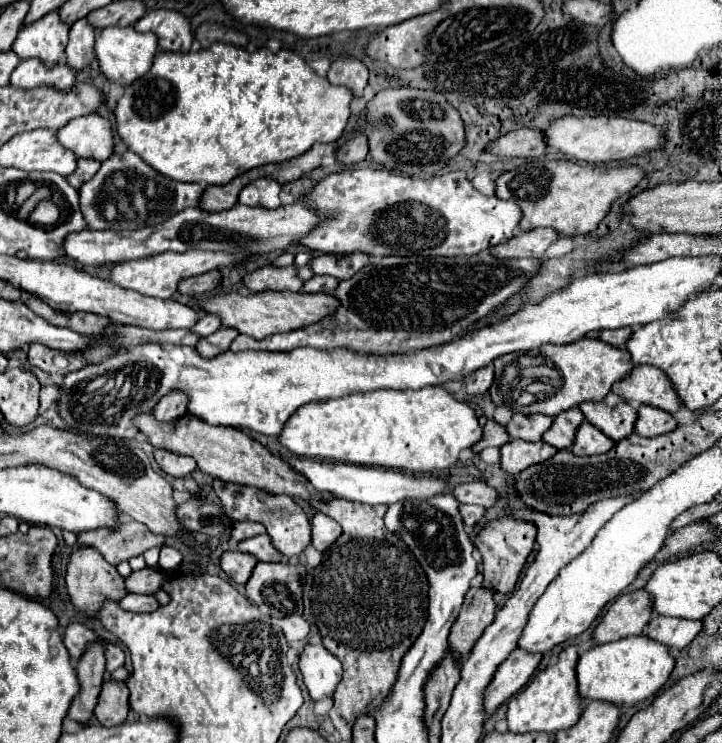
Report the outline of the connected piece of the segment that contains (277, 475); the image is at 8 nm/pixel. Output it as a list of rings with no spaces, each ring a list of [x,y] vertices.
[[[138,415],[134,419],[136,427],[150,439],[150,443],[158,449],[168,449],[178,455],[190,455],[196,459],[196,465],[202,473],[208,473],[212,477],[220,477],[224,481],[232,481],[238,485],[252,485],[262,491],[268,491],[272,495],[288,495],[298,497],[304,501],[332,501],[334,493],[316,491],[314,485],[300,475],[298,471],[292,471],[290,465],[286,465],[284,459],[268,453],[264,445],[250,439],[244,431],[232,429],[232,427],[218,427],[208,425],[198,417],[184,415],[182,419],[174,423],[158,423],[152,415]]]

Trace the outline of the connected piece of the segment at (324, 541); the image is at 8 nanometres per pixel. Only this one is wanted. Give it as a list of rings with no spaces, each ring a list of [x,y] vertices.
[[[316,513],[312,519],[312,545],[324,553],[342,533],[342,527],[324,513]]]

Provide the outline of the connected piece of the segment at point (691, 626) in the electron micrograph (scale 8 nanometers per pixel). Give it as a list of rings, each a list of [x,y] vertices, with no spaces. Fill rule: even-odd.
[[[652,615],[644,635],[670,649],[684,649],[698,635],[700,629],[702,629],[702,621],[666,619],[662,615]]]

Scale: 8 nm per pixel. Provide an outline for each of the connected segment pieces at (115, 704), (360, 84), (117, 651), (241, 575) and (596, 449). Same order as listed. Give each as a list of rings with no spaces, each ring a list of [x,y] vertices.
[[[108,679],[102,685],[102,693],[100,693],[98,705],[94,709],[94,715],[100,721],[100,725],[104,725],[104,727],[122,725],[130,711],[128,697],[130,697],[130,691],[128,691],[126,683]]]
[[[338,59],[330,65],[326,79],[334,85],[348,87],[354,97],[362,97],[362,91],[368,83],[368,69],[356,59]]]
[[[104,641],[104,655],[106,655],[106,671],[112,673],[114,669],[124,665],[124,651],[116,643]]]
[[[234,549],[234,551],[224,551],[222,557],[220,557],[220,567],[222,567],[222,571],[224,571],[230,579],[234,579],[238,585],[244,585],[244,583],[250,579],[250,575],[252,575],[256,563],[258,563],[258,559],[254,559],[254,555],[242,553],[242,551],[238,551],[238,549]]]
[[[584,421],[580,425],[580,429],[576,431],[576,441],[572,445],[572,453],[574,455],[600,455],[606,453],[614,447],[612,439],[606,437],[600,429],[596,429],[594,425],[590,425],[588,421]]]

